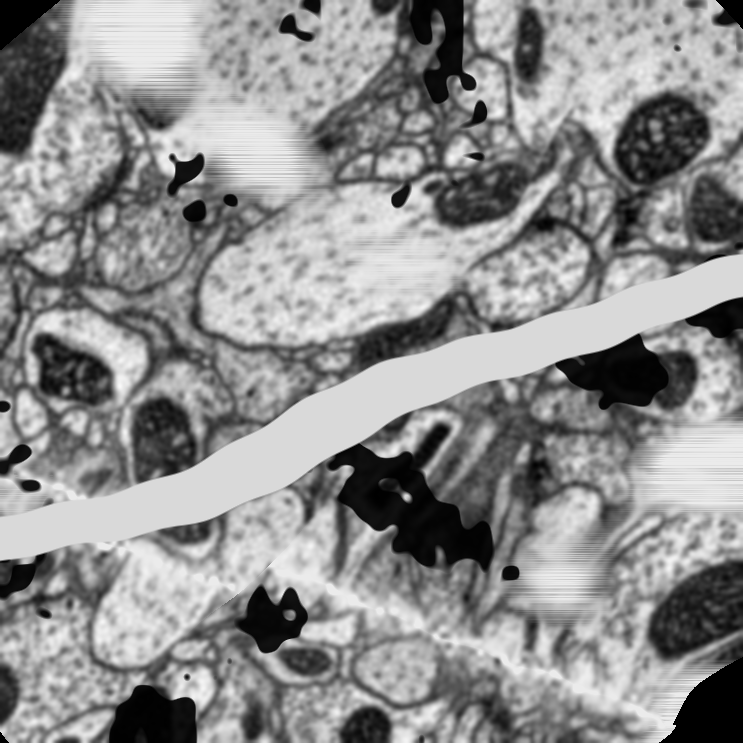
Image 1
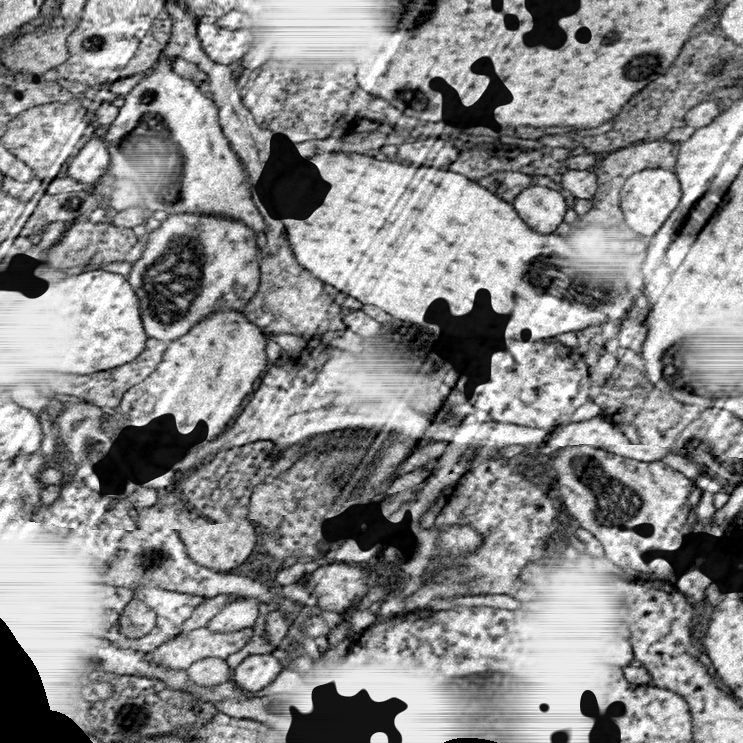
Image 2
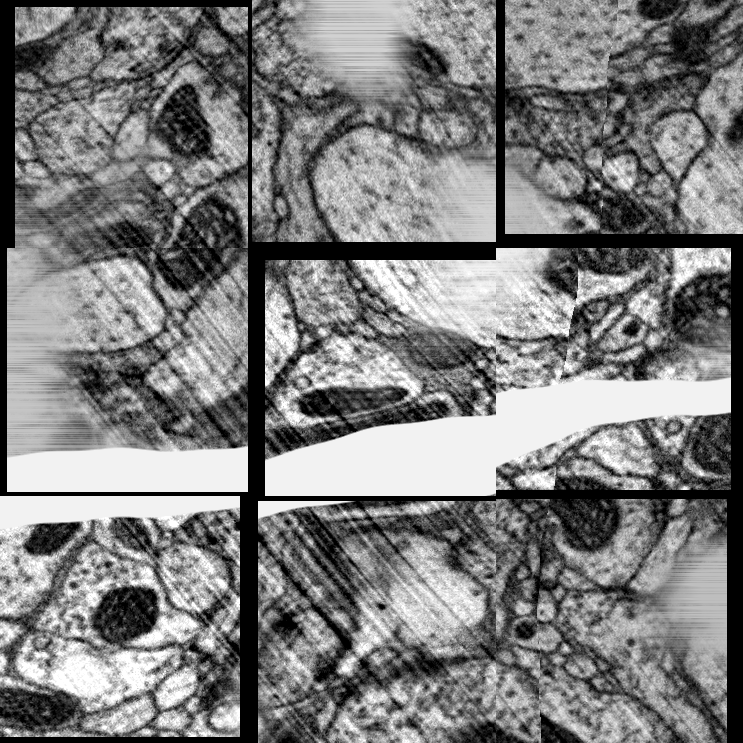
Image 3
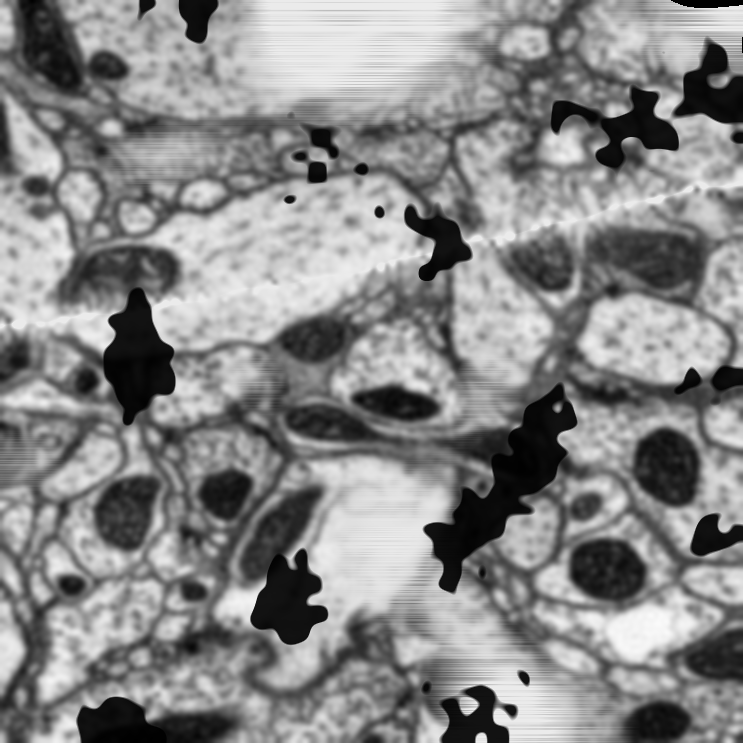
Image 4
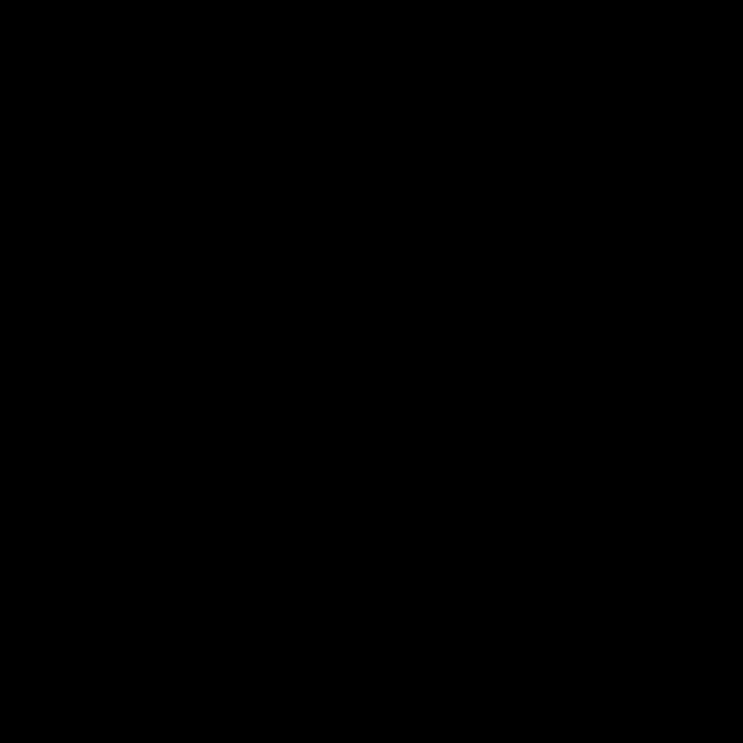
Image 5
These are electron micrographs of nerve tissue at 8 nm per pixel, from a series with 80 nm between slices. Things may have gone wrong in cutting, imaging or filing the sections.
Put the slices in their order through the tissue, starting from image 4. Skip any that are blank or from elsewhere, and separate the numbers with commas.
4, 3, 1, 2

